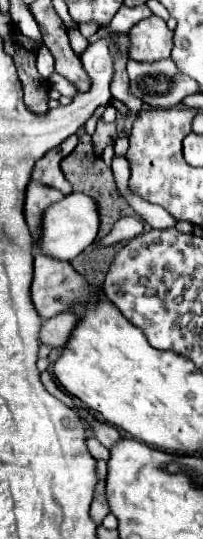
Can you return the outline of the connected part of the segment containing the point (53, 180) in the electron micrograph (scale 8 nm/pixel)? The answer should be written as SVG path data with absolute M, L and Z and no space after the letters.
M69 136L61 146L49 150L41 160L37 160L37 164L33 168L33 180L43 182L47 186L53 186L53 188L61 190L63 194L71 194L71 184L61 174L59 164L69 152L73 152L75 146L77 146L77 136Z

